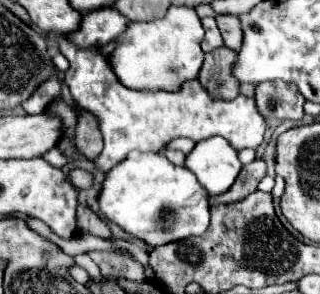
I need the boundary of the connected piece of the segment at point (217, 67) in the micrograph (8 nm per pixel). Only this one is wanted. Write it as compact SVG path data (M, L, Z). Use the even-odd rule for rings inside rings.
M227 47L205 53L199 79L219 99L235 99L239 95L241 83L235 81L233 77L235 61L237 61L237 53Z

